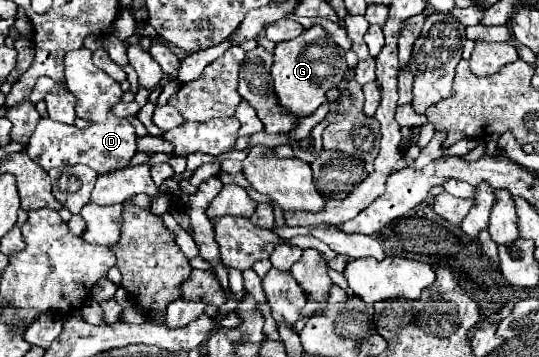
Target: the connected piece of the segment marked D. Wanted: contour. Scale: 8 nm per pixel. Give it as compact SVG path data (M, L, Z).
M87 48L71 50L65 54L65 82L67 82L67 88L77 98L77 116L87 118L93 124L91 128L79 129L75 125L41 118L27 146L27 154L31 156L33 162L37 162L45 170L85 164L93 168L95 172L105 174L105 172L125 166L135 154L135 128L127 120L115 118L109 112L109 108L119 102L119 96L123 94L123 90L119 82L115 82L109 74L105 74L91 62L91 54L93 52Z

